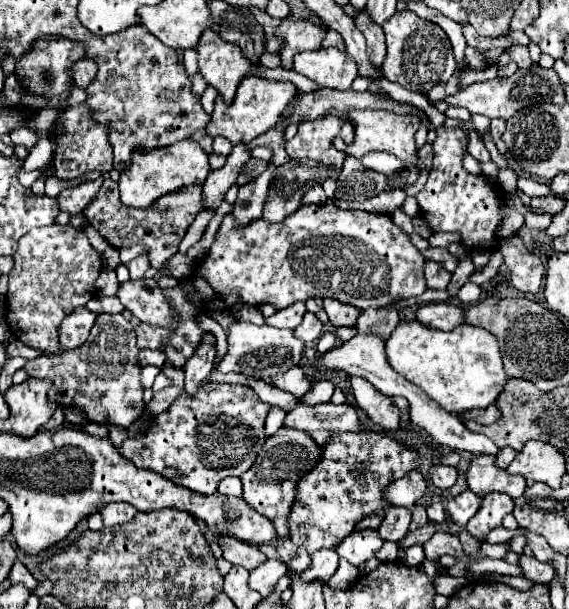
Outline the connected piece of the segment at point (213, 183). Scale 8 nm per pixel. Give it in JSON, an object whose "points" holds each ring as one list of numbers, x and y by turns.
{"points":[[245,144,233,146,233,152,227,156,227,164,219,170,213,170,207,176,207,180,203,184,203,206,205,208,209,208,209,210,219,208,219,204,223,202,223,196,235,184,239,166,243,166,243,162,247,162,249,156,251,156,251,152,245,150]]}

